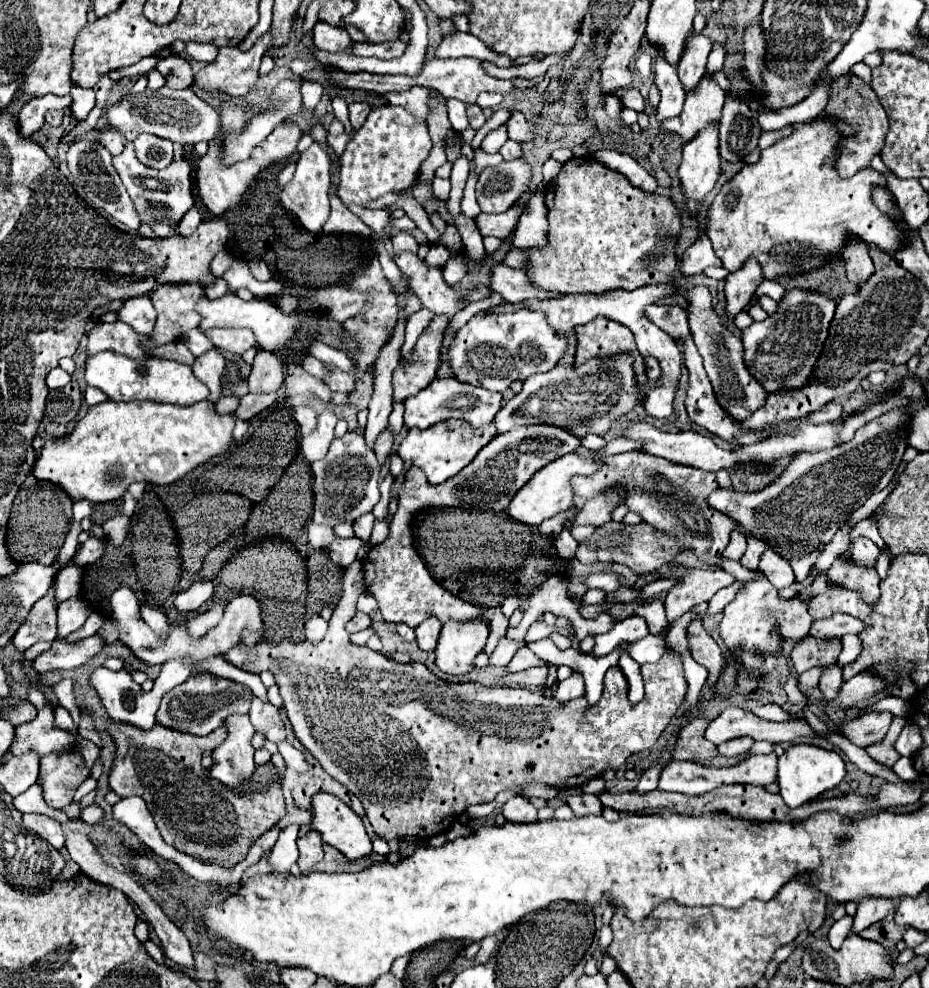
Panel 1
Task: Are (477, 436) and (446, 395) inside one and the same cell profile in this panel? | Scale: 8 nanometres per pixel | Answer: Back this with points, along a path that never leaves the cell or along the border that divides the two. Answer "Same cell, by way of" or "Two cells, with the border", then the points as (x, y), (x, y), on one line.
Two cells, with the border (409, 428), (425, 430), (436, 425), (439, 421), (446, 421), (452, 418), (468, 421), (475, 427), (482, 427), (494, 422)

